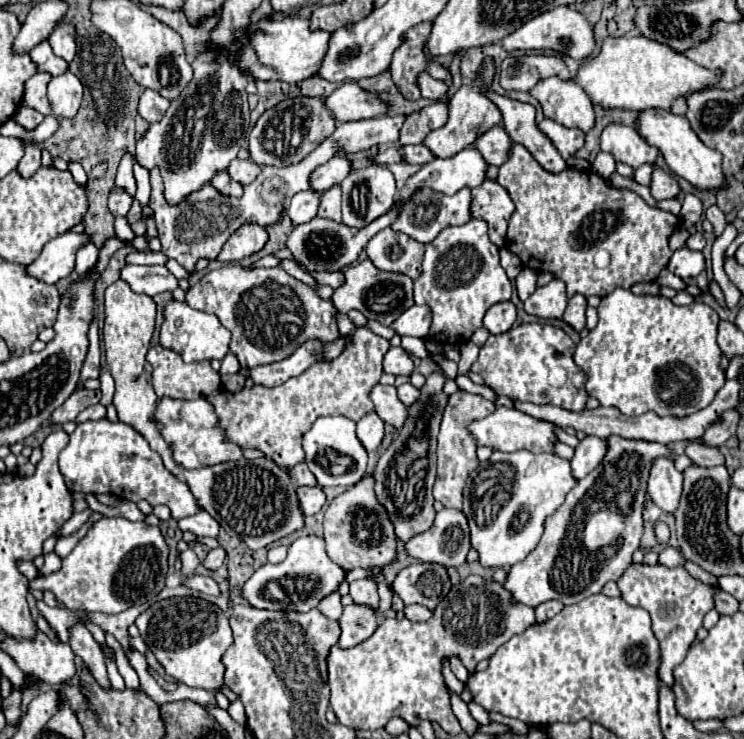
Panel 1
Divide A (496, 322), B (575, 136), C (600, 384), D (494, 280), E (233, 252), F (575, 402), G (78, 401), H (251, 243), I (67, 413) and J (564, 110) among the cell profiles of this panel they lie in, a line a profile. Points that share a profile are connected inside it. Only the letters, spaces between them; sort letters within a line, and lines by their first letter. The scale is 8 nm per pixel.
A
B
C
D
E H
F
G I
J

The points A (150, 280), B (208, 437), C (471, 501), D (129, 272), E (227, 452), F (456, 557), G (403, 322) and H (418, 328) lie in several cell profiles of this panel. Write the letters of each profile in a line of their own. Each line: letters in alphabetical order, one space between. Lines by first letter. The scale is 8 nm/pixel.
A D
B E
C
F
G H

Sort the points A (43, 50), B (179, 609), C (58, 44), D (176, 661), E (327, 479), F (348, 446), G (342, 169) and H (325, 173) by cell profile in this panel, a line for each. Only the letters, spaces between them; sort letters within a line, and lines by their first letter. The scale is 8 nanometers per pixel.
A
B D
C
E F
G H

